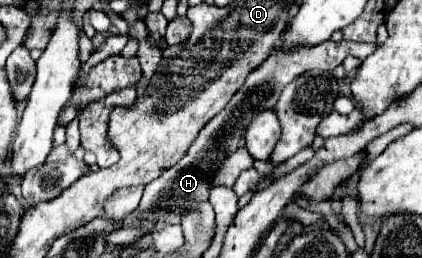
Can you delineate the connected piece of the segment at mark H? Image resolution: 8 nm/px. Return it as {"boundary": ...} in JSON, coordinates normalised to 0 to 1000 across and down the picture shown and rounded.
{"boundary":[[[773,159],[773,167],[754,167],[744,182],[697,182],[687,198],[649,198],[616,260],[607,260],[588,291],[583,322],[555,360],[555,376],[540,391],[540,407],[512,453],[502,453],[493,469],[493,484],[474,508],[469,539],[445,578],[445,593],[412,647],[393,655],[374,694],[365,694],[360,709],[346,717],[341,764],[336,764],[327,810],[318,826],[299,833],[294,880],[318,880],[322,857],[332,864],[336,849],[365,857],[370,880],[427,864],[431,833],[441,826],[436,802],[455,802],[455,795],[474,795],[474,787],[493,779],[493,756],[502,733],[498,694],[512,671],[512,655],[536,624],[536,609],[545,609],[564,578],[569,547],[578,539],[578,508],[597,477],[602,446],[611,430],[630,430],[630,422],[654,415],[659,376],[682,322],[692,322],[706,291],[739,275],[739,267],[787,275],[825,213],[848,221],[848,229],[867,229],[886,198],[891,198],[891,174],[839,167],[839,159],[806,159],[806,167]]]}

